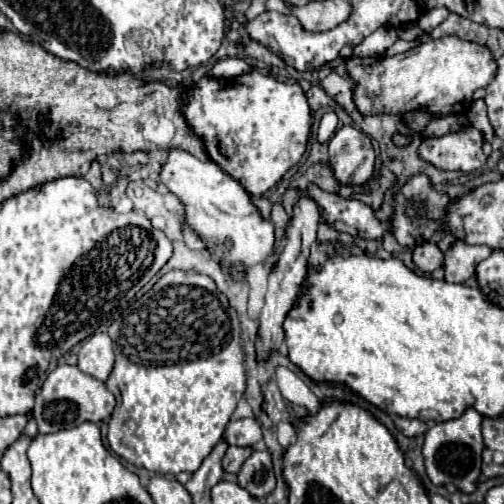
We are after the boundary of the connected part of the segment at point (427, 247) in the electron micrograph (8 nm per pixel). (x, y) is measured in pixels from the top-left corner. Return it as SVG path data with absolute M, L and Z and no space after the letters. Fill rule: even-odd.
M422 243L416 245L414 249L414 263L424 271L424 273L432 273L434 269L438 269L444 261L444 253L438 249L436 243Z

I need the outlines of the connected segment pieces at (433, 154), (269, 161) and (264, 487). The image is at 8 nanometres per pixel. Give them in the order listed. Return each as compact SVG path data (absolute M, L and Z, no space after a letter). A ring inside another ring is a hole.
M468 127L458 133L450 133L438 139L422 141L420 157L436 165L438 169L470 173L486 165L482 153L482 133Z
M258 71L232 79L202 77L188 91L182 113L192 131L204 141L208 157L256 197L274 187L288 169L302 161L312 125L302 87L298 83L282 83Z
M268 449L264 451L252 451L252 455L244 461L240 473L238 473L238 483L246 491L250 491L254 497L264 499L270 491L276 487L276 477L272 469L272 455Z

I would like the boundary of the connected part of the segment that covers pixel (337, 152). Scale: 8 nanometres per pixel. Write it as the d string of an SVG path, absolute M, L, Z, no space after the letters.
M344 125L328 143L330 165L342 185L362 187L374 173L374 149L370 137L362 131Z

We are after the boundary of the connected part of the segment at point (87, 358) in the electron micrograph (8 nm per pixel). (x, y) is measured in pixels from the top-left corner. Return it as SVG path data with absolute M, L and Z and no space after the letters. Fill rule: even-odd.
M94 333L78 351L78 369L98 381L106 381L114 367L114 349L106 333Z

